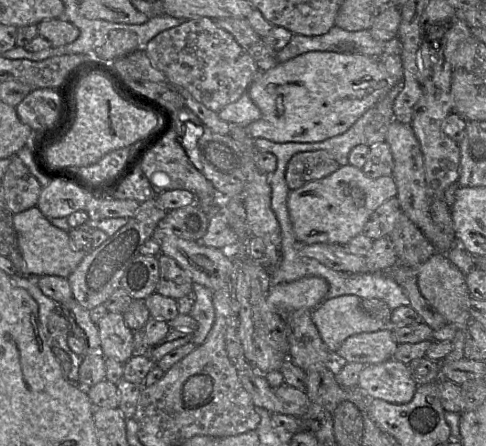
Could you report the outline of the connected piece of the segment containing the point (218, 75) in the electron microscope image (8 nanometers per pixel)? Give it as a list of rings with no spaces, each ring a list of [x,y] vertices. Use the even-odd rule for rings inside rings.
[[[208,17],[188,19],[179,26],[160,32],[147,43],[144,51],[153,66],[166,75],[171,86],[180,86],[188,90],[197,101],[216,113],[236,102],[247,92],[260,72],[254,59],[237,43],[235,38]]]

